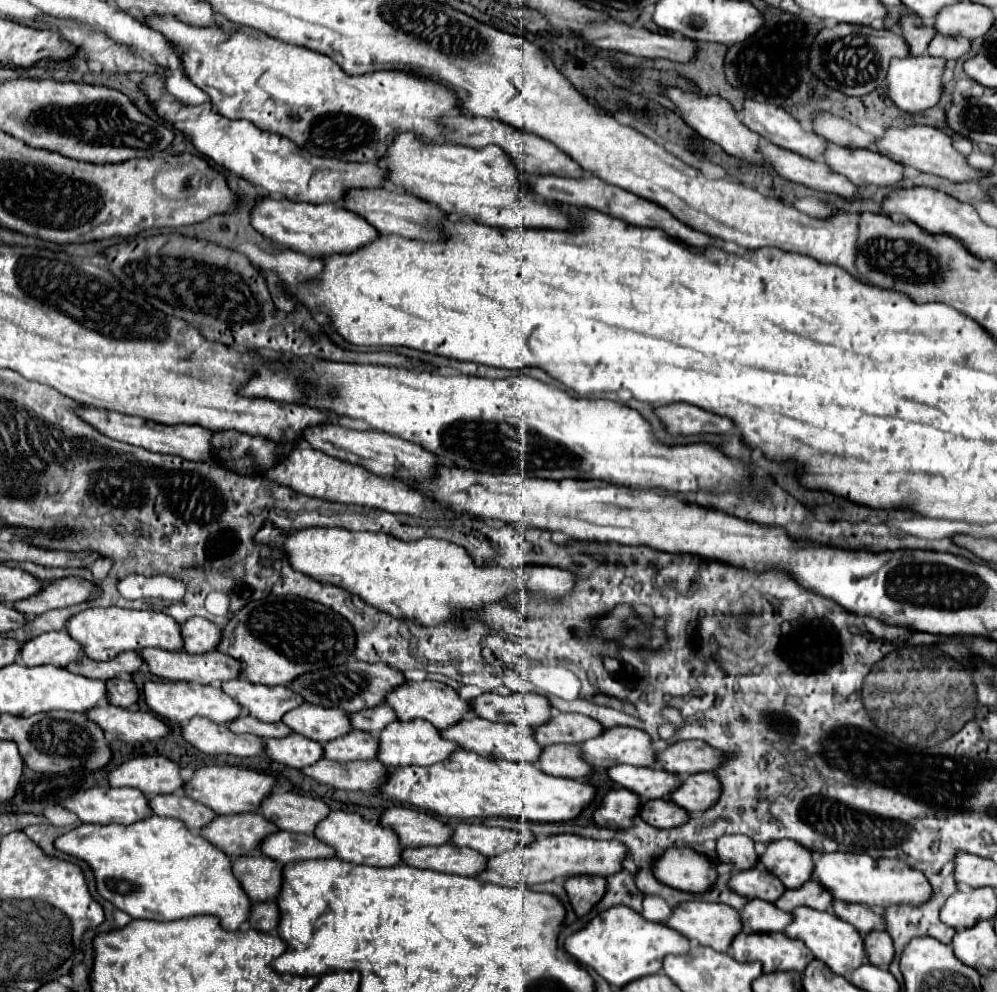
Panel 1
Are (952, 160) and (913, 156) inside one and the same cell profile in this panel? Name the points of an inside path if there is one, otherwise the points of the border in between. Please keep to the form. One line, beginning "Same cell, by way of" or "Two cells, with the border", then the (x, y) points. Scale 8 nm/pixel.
Same cell, by way of (932, 153)

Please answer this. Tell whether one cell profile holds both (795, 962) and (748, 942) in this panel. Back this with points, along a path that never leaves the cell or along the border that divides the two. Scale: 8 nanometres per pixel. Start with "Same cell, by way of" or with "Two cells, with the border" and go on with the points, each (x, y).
Same cell, by way of (792, 950)

